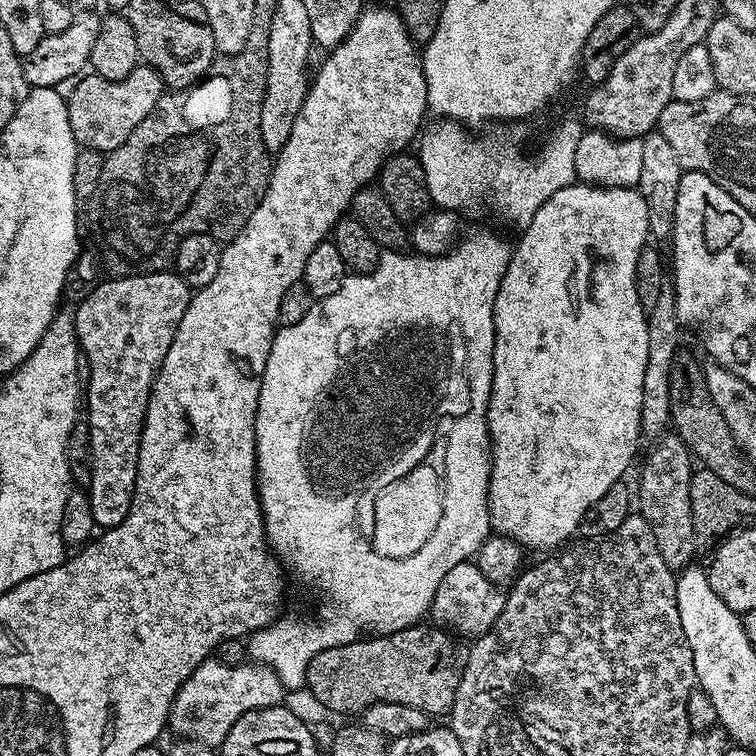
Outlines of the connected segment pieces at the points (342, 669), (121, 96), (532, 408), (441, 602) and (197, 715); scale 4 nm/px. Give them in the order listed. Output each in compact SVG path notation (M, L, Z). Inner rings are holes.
M413 626L393 632L390 636L373 635L371 638L361 638L352 644L334 646L330 650L322 650L310 662L307 691L316 695L320 704L325 704L332 712L363 713L365 708L378 702L398 702L402 706L412 706L428 713L429 717L436 718L443 714L451 713L452 703L458 694L458 686L462 682L465 649L459 648L453 637L445 631L435 627Z
M137 66L130 75L121 80L107 80L95 74L81 75L76 81L76 88L66 98L70 130L74 134L77 145L80 148L93 148L105 154L114 151L118 146L122 146L122 142L126 142L126 138L130 138L134 126L138 126L142 118L152 113L154 106L160 101L160 97L165 95L165 92L160 75L147 66Z
M577 182L558 190L558 194L553 194L551 198L546 198L546 202L542 202L538 214L534 214L534 218L530 218L530 222L522 229L519 236L520 241L515 241L508 269L502 278L502 286L498 286L498 294L494 298L494 330L496 331L496 337L494 338L494 358L492 359L494 362L492 394L488 399L488 437L492 440L492 469L490 470L490 486L488 487L488 513L492 523L492 532L495 535L510 537L514 543L519 544L524 550L529 550L529 548L552 548L548 550L556 550L561 546L567 545L579 533L580 523L586 514L586 510L590 506L594 506L594 502L598 502L598 498L602 498L602 494L606 494L606 490L610 490L610 486L619 484L625 479L624 471L631 466L632 459L636 456L636 447L639 446L640 440L642 441L640 411L644 401L644 379L646 378L646 362L648 361L648 318L643 306L638 302L638 290L634 286L634 270L638 266L638 254L650 240L646 202L635 187L602 188L593 184Z
M464 561L454 566L438 582L434 592L434 602L429 608L429 615L437 627L475 638L489 631L496 624L505 608L505 591L486 578L480 567L473 561Z
M215 658L204 660L190 674L190 678L178 690L168 715L168 724L185 740L197 740L207 748L219 749L220 744L230 734L230 726L242 718L242 714L275 708L286 695L284 683L274 670L245 662L238 666L226 666Z

